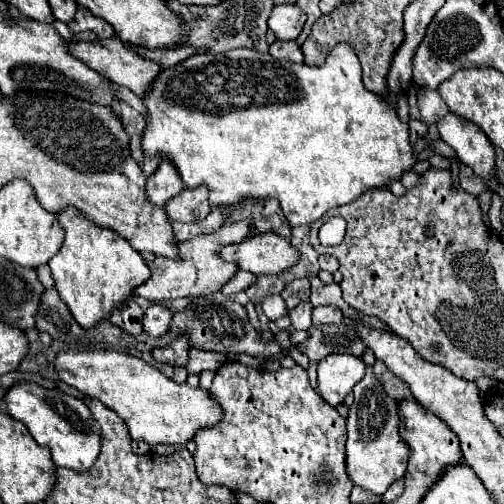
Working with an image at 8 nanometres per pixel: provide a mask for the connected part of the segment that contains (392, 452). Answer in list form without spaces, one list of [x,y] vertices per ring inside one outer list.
[[[371,368],[353,388],[353,394],[355,402],[347,416],[347,474],[353,484],[381,496],[395,480],[405,476],[411,452],[399,436],[399,402],[383,390]]]

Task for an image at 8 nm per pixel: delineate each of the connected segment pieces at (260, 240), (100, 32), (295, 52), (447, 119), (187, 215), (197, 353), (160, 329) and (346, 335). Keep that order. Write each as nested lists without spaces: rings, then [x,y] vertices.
[[[271,232],[225,246],[221,256],[229,262],[235,262],[241,270],[249,270],[257,276],[281,274],[299,260],[299,252],[291,246],[291,242]]]
[[[79,8],[77,10],[77,14],[75,14],[75,18],[69,22],[69,28],[71,28],[71,32],[85,32],[85,30],[89,30],[89,32],[95,32],[99,38],[111,38],[115,32],[113,32],[113,28],[103,20],[103,18],[97,18],[97,16],[93,16],[87,8]]]
[[[275,40],[271,44],[269,52],[279,60],[283,58],[283,60],[289,60],[289,62],[303,62],[301,46],[295,40]]]
[[[447,112],[443,118],[439,118],[437,128],[443,142],[447,142],[457,152],[459,160],[473,168],[477,176],[485,178],[491,190],[501,194],[503,186],[493,180],[495,148],[489,138],[481,132],[481,128],[453,112]]]
[[[207,186],[185,188],[179,196],[171,198],[165,206],[169,218],[173,222],[197,222],[209,214],[207,202]]]
[[[191,348],[189,362],[187,362],[185,368],[187,368],[189,374],[199,374],[203,370],[217,370],[225,362],[227,362],[225,354],[215,354],[215,352],[209,352],[209,350],[195,350],[195,348]]]
[[[151,304],[143,316],[143,328],[149,336],[153,338],[161,338],[163,334],[167,334],[169,324],[171,324],[173,312],[163,306],[163,304]]]
[[[349,324],[311,326],[311,330],[307,330],[307,334],[309,334],[307,340],[303,344],[299,344],[299,348],[315,364],[333,352],[361,356],[367,350],[367,346],[363,346],[363,340],[357,336],[355,328]]]

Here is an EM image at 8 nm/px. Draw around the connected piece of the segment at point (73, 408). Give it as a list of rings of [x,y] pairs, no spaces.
[[[25,382],[25,384],[13,386],[5,394],[5,406],[15,420],[23,422],[29,428],[35,442],[51,448],[55,466],[83,472],[95,464],[95,458],[99,456],[99,446],[101,446],[101,430],[91,410],[83,404],[83,400],[69,396],[59,388],[49,390],[49,388]]]

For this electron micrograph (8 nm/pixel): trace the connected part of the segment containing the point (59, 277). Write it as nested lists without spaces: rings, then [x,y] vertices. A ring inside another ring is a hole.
[[[73,206],[59,214],[59,224],[65,230],[65,242],[49,260],[51,274],[59,298],[63,298],[75,322],[89,330],[99,322],[109,320],[113,310],[123,308],[133,298],[133,290],[149,278],[149,266],[123,236],[97,226]]]

